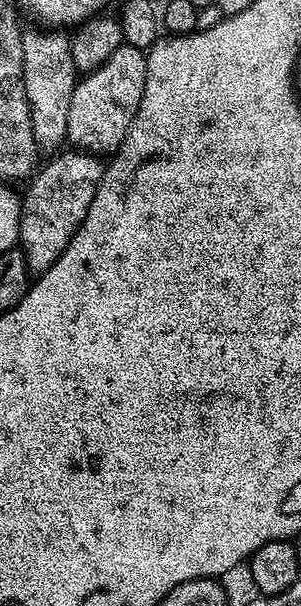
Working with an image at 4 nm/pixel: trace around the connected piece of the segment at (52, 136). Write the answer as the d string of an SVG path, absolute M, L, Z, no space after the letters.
M54 27L27 28L22 35L24 47L24 91L30 104L30 122L39 150L57 150L68 127L68 107L76 84L70 37Z

